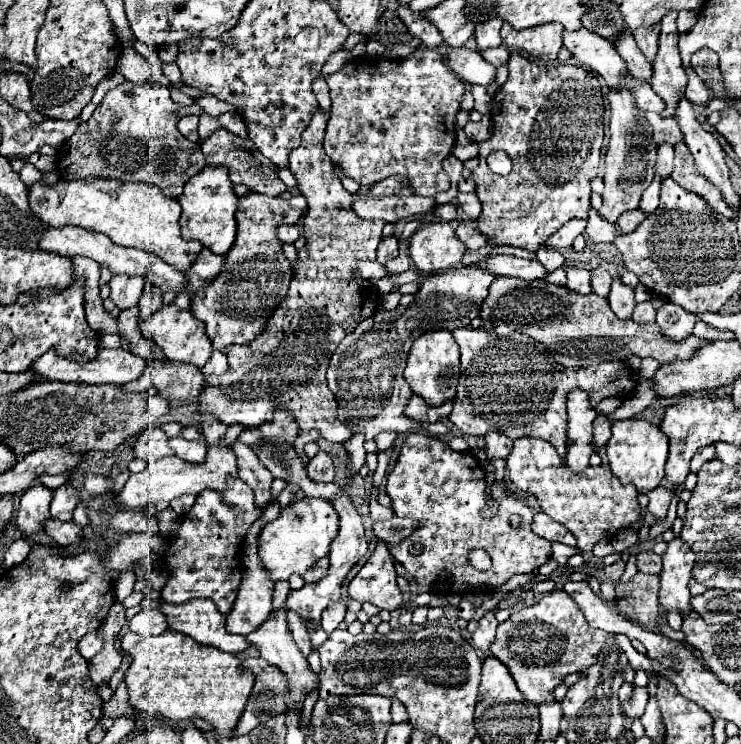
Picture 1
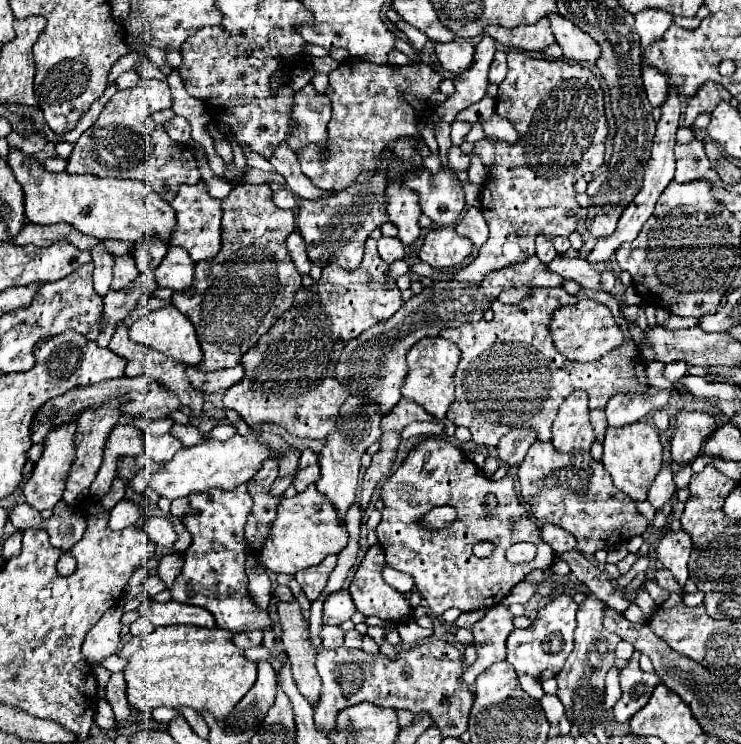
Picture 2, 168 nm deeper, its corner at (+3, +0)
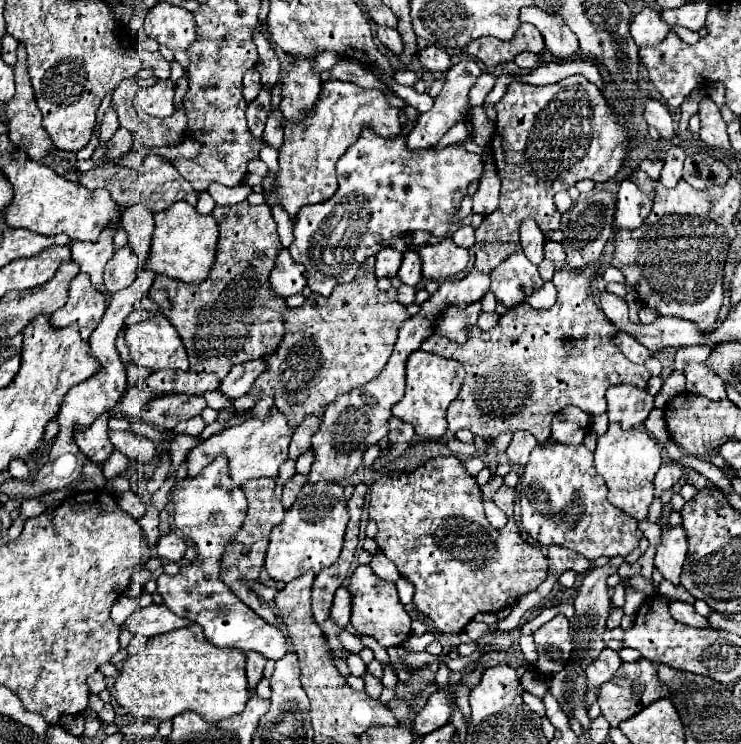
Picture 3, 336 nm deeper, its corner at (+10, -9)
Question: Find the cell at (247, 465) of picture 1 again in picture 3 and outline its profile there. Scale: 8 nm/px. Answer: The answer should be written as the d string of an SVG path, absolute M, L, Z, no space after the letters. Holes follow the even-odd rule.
M250 480L244 484L244 494L248 500L248 512L246 512L246 520L242 524L242 528L238 530L236 538L232 540L232 546L226 548L224 558L222 558L222 580L232 588L232 592L246 604L250 606L260 618L264 618L268 624L278 626L278 616L274 614L274 610L258 598L258 594L254 590L250 590L246 585L242 584L242 578L247 581L256 581L264 566L266 548L268 548L268 536L270 530L282 522L284 518L284 506L280 500L274 498L274 480Z

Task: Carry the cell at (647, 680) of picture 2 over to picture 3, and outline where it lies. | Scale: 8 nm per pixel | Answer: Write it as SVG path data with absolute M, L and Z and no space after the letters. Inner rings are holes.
M640 658L638 662L630 662L630 664L624 662L620 666L620 670L608 682L602 684L598 704L602 708L602 716L610 722L610 726L618 728L620 722L632 718L636 712L640 712L642 708L652 704L652 700L660 700L666 696L668 696L668 688L658 682L656 664L648 662L646 658Z

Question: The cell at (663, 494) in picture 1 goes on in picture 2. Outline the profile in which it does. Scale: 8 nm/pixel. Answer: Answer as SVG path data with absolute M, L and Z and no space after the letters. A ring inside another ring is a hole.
M663 467L663 469L659 471L659 475L655 477L651 489L649 489L647 501L649 501L655 509L661 509L661 507L673 497L675 489L677 489L677 485L675 485L675 481L673 481L673 471L671 471L671 467Z

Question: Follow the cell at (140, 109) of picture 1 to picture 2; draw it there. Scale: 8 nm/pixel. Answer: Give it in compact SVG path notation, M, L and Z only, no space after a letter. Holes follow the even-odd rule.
M141 79L135 87L117 91L101 111L95 125L87 129L75 143L73 155L67 159L65 171L151 183L153 191L169 203L177 195L177 187L181 187L183 183L197 185L201 181L193 151L187 151L187 145L171 141L165 133L155 133L155 123L149 119L151 113L159 109L169 109L171 105L173 95L165 81Z

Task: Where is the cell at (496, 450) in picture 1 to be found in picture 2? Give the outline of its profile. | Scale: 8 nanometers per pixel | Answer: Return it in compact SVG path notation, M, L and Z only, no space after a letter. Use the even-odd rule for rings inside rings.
M515 429L509 431L497 445L497 455L503 463L507 465L519 465L529 447L537 441L537 431L535 429Z

